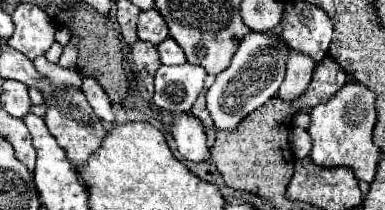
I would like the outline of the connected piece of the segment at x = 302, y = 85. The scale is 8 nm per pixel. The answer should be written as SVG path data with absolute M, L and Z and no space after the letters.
M290 49L288 55L288 67L286 67L286 79L278 89L278 99L282 101L294 101L302 97L312 81L312 71L314 71L314 61L298 51Z

